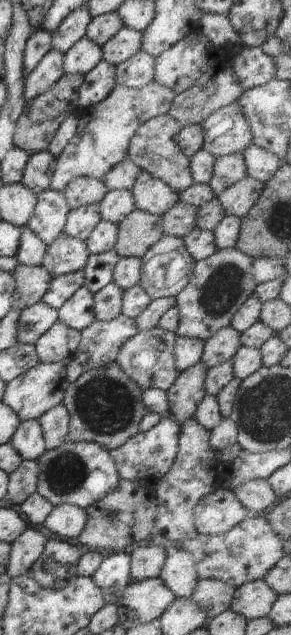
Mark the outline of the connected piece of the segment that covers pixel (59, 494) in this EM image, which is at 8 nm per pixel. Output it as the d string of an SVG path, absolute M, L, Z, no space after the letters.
M65 440L58 448L46 450L38 459L37 493L53 507L74 505L88 508L112 492L120 479L109 451L95 442Z

